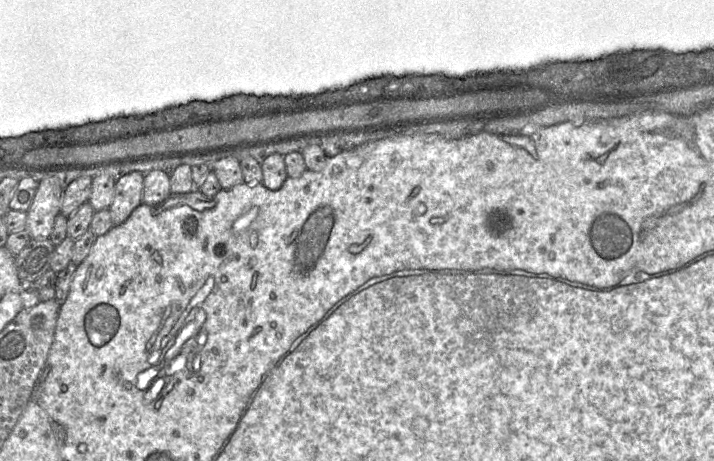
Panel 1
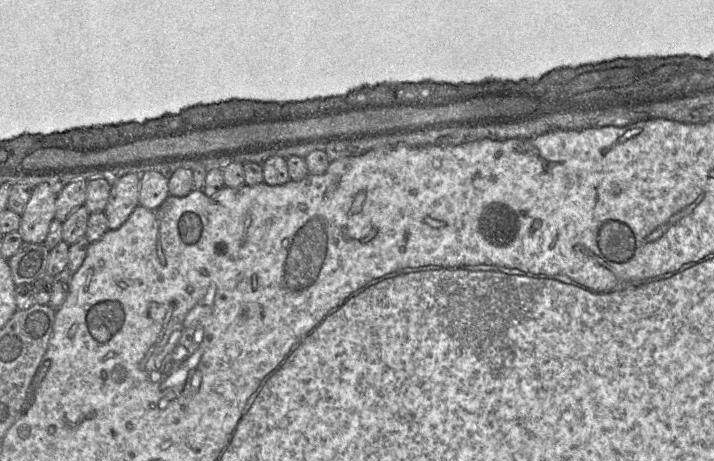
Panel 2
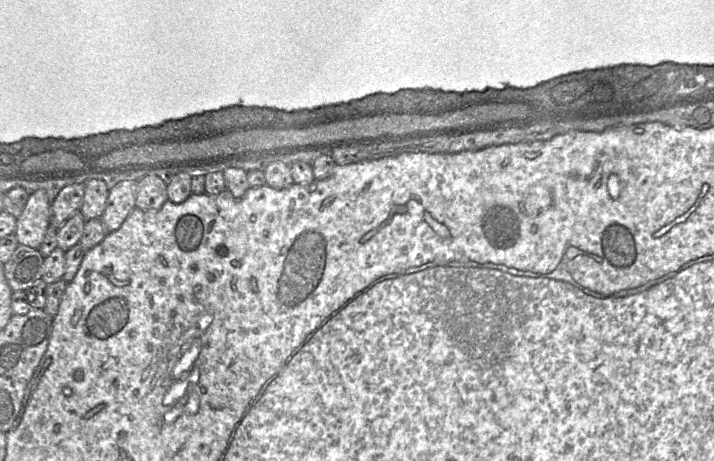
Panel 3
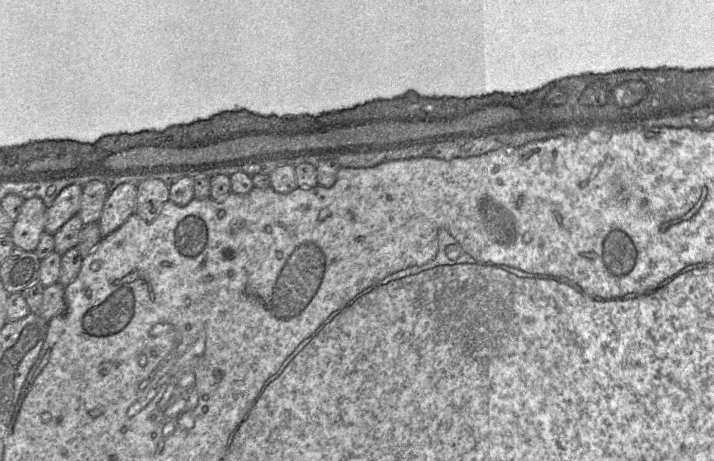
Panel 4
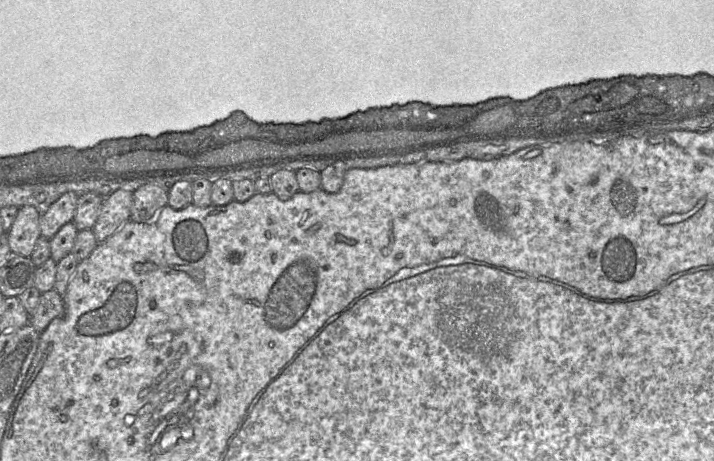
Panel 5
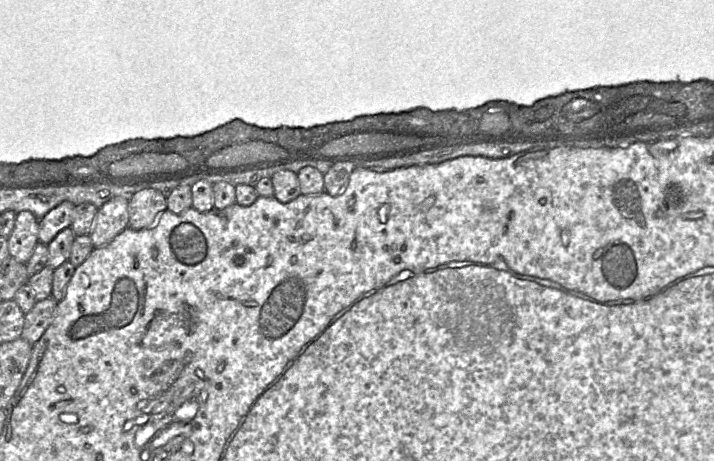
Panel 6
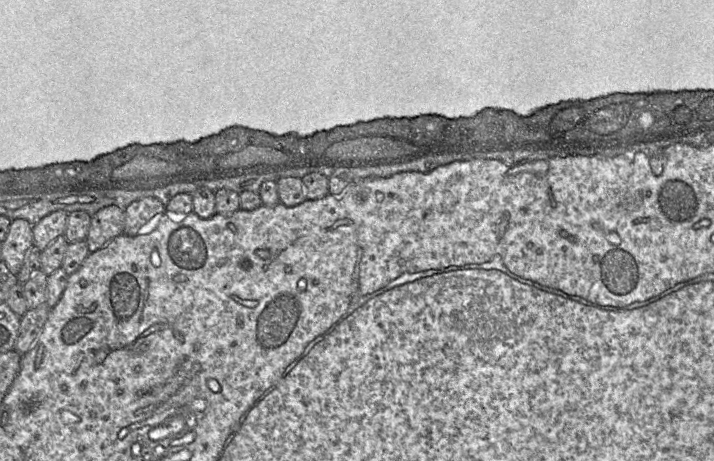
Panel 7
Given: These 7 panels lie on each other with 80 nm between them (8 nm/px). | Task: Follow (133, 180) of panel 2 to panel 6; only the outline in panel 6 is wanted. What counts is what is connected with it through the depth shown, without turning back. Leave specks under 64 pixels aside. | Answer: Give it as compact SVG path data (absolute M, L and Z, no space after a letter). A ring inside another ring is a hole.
M116 197L98 209L95 224L89 234L95 248L112 241L129 225L129 201Z

